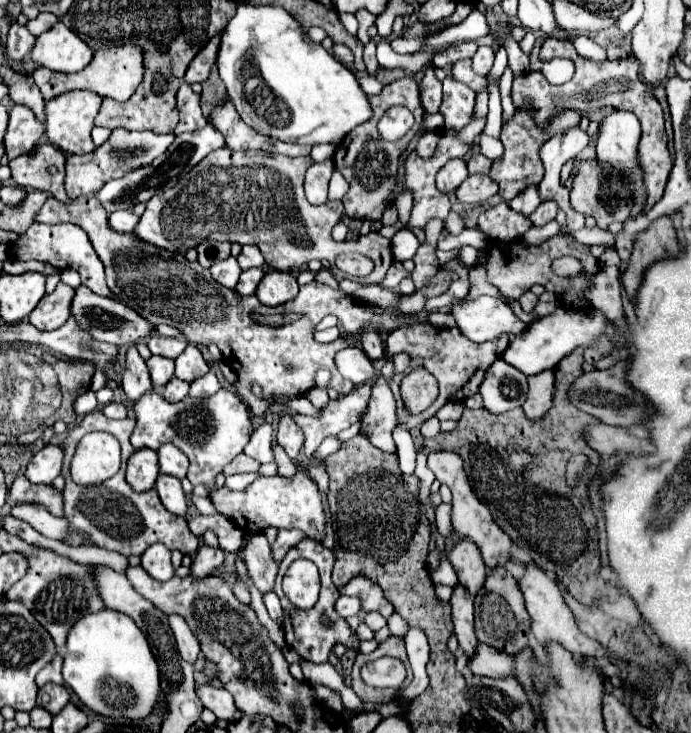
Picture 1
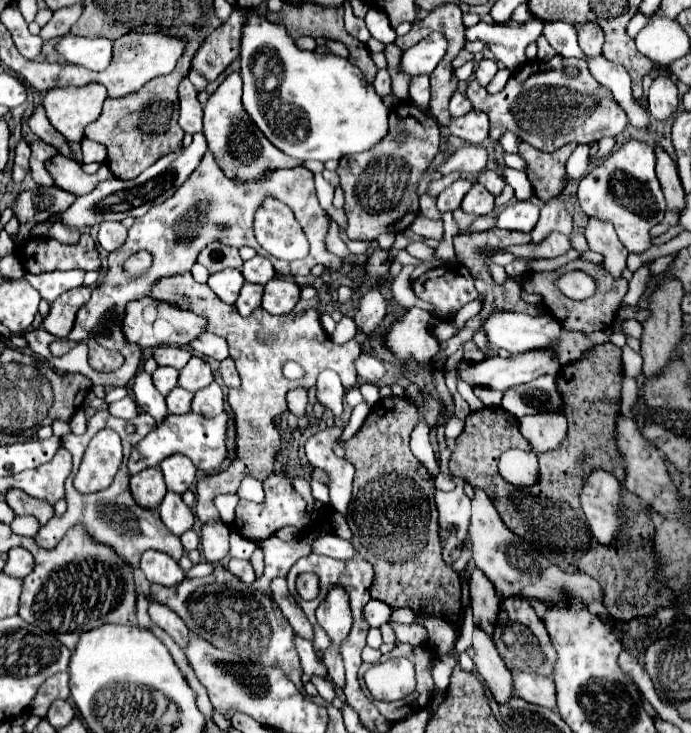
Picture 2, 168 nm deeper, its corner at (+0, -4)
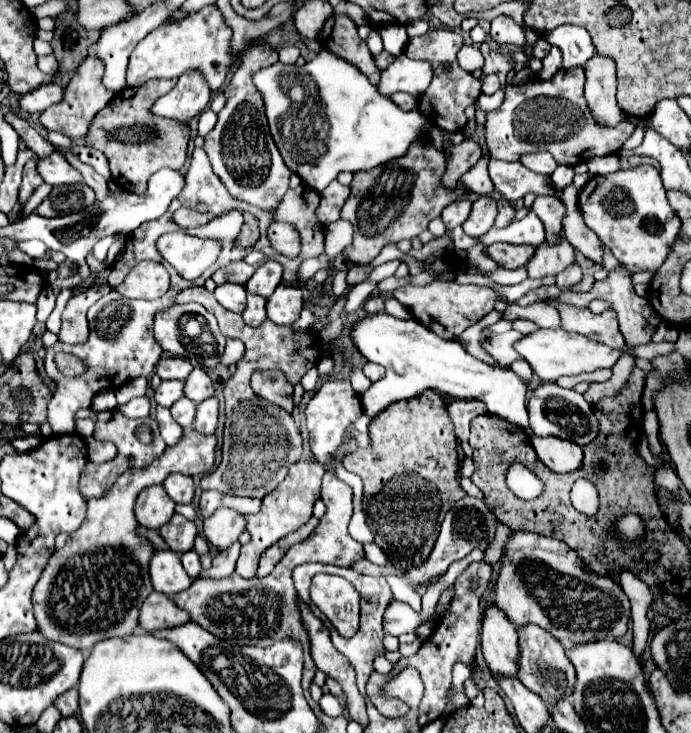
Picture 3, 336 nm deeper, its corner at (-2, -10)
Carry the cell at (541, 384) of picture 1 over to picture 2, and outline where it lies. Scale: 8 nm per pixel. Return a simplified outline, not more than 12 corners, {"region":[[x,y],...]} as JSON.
{"region":[[562,414],[518,420],[536,454],[564,444],[568,422]]}

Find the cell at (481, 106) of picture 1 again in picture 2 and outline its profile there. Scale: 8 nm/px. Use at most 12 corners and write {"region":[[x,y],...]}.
{"region":[[484,114],[452,118],[450,132],[466,142],[488,138]]}

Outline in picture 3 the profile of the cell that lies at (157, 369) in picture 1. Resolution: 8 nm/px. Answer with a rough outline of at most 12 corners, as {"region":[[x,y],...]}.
{"region":[[166,380],[156,388],[154,400],[170,408],[184,394],[184,382]]}

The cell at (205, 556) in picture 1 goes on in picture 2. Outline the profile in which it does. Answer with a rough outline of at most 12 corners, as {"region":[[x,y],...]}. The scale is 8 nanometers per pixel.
{"region":[[220,518],[202,524],[202,556],[218,564],[228,556],[230,528]]}

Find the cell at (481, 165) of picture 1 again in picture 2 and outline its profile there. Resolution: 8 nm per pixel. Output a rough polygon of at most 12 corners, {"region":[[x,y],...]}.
{"region":[[484,170],[480,182],[490,194],[500,196],[506,182],[496,172]]}

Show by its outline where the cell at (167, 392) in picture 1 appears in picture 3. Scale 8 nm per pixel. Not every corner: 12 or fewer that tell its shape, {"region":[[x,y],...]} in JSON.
{"region":[[180,398],[170,408],[174,420],[182,428],[190,428],[196,404]]}

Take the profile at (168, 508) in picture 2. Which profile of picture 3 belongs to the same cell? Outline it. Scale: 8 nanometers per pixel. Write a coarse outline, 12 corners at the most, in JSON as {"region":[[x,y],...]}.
{"region":[[182,514],[160,528],[168,548],[192,550],[196,524]]}

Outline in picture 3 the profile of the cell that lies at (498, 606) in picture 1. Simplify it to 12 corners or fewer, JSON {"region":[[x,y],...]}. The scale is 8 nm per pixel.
{"region":[[536,624],[518,630],[518,680],[544,702],[568,698],[574,666]]}

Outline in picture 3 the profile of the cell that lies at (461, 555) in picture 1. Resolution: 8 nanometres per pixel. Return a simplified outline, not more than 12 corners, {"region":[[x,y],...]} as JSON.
{"region":[[486,604],[480,648],[498,676],[516,676],[516,626]]}

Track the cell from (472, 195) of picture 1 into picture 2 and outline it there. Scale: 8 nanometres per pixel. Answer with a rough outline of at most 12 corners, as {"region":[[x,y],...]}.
{"region":[[480,184],[462,200],[462,212],[484,216],[494,208],[494,196]]}

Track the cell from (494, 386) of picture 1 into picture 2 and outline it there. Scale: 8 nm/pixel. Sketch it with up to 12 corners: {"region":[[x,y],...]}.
{"region":[[556,376],[506,390],[502,408],[524,414],[564,412]]}

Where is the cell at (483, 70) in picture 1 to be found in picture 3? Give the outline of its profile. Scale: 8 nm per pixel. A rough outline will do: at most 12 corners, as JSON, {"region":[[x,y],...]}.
{"region":[[486,74],[482,78],[482,92],[494,94],[500,88],[496,74]]}

